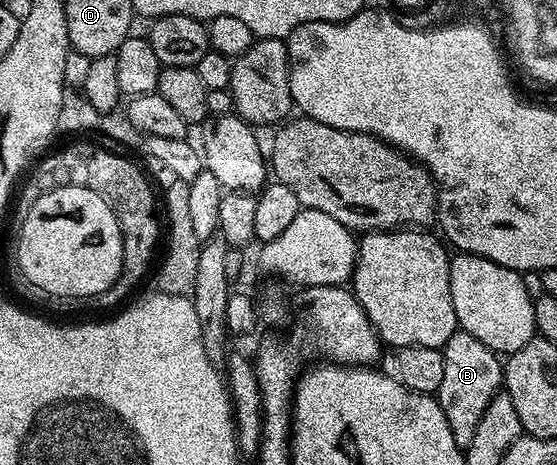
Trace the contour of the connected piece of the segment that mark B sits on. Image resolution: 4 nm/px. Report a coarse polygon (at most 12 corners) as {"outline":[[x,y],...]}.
{"outline":[[460,329],[435,398],[455,445],[471,445],[502,390],[497,352]]}

